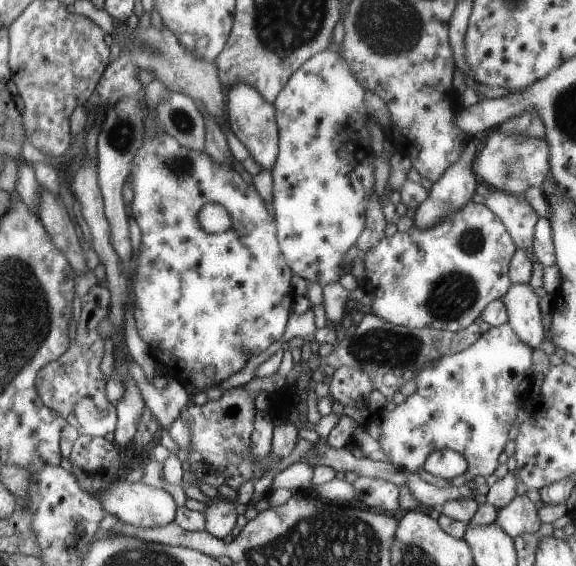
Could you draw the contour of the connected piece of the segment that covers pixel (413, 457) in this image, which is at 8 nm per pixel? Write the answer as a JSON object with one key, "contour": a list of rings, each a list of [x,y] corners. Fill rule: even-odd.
{"contour":[[[508,324],[490,327],[477,341],[457,355],[441,358],[437,365],[420,371],[414,381],[417,391],[407,396],[405,402],[397,404],[393,411],[380,411],[370,416],[365,424],[366,432],[372,435],[386,453],[387,459],[400,469],[417,474],[423,481],[438,488],[462,486],[477,476],[492,480],[492,474],[500,465],[499,455],[508,442],[507,436],[514,425],[517,412],[529,401],[529,387],[533,381],[533,348],[518,337]],[[439,449],[453,449],[467,460],[467,470],[454,478],[434,476],[423,469],[425,460]]]}

